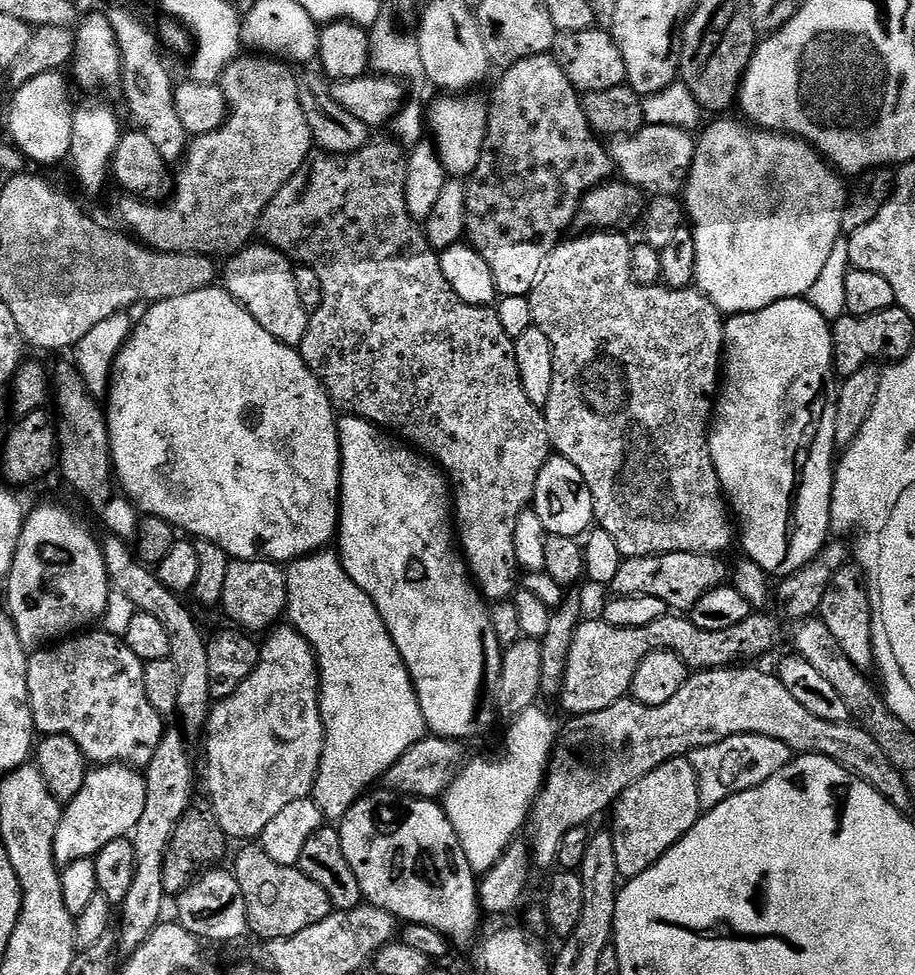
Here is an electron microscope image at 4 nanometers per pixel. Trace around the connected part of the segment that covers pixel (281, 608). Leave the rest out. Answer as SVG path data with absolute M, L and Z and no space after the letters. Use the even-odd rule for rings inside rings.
M232 560L226 570L226 584L222 589L219 607L229 616L233 625L247 630L249 633L263 633L277 623L279 616L285 615L288 606L288 577L281 565L270 560Z

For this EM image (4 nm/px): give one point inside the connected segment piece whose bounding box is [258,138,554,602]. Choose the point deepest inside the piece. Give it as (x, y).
(403, 351)

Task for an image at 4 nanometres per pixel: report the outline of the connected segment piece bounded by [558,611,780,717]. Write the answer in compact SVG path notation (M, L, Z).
M753 611L746 622L738 622L738 626L730 626L727 630L701 630L684 614L669 614L658 618L658 622L650 622L650 626L623 628L610 626L603 618L596 620L581 619L578 630L574 630L574 646L570 646L570 658L566 662L566 678L558 697L558 703L568 711L569 717L594 714L598 710L606 710L606 706L617 704L631 693L634 674L638 666L652 652L673 652L682 658L689 670L707 670L710 668L726 668L739 665L741 662L756 662L759 656L772 652L780 640L780 624L767 611Z

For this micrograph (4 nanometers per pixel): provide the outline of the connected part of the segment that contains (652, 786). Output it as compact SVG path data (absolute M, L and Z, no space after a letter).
M691 759L667 760L662 766L650 770L650 774L638 778L638 782L634 782L634 786L627 788L616 799L610 812L610 817L612 816L610 831L614 838L614 858L618 861L618 870L621 877L637 876L645 872L650 866L658 863L696 825L701 815L700 787Z

